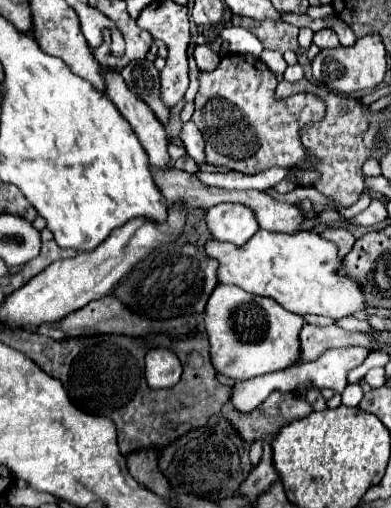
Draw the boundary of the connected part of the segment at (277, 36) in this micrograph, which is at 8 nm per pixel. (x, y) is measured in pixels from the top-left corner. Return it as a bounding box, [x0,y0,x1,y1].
[231,17,299,51]

